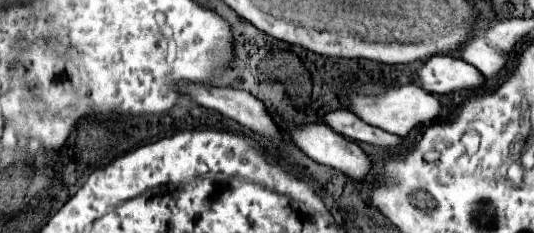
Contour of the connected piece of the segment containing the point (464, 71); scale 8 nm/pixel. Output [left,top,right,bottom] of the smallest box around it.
[418,56,484,94]

